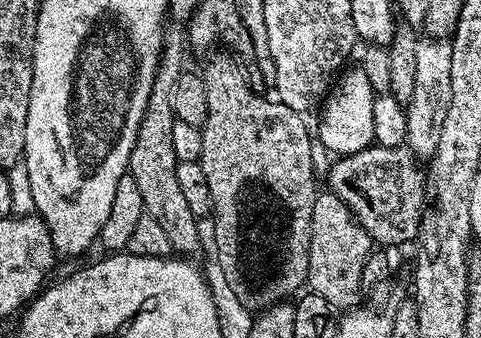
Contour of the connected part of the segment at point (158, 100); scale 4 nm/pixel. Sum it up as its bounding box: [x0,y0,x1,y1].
[127,73,198,249]

